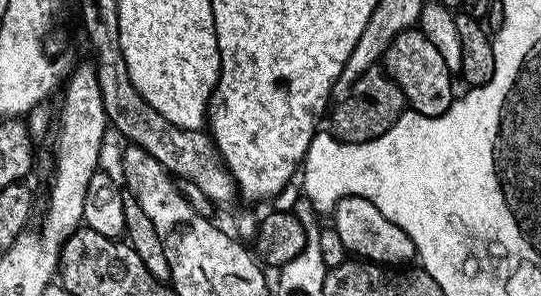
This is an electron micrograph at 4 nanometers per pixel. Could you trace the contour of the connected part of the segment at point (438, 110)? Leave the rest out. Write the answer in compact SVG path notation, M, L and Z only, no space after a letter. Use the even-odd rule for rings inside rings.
M421 29L400 33L392 41L392 45L388 45L384 56L384 70L392 77L392 81L396 81L396 85L400 85L409 110L418 111L421 115L443 115L456 98L454 83L450 80L453 79L452 72L448 65L444 65L444 57L440 57L436 45L432 45L432 41L424 37Z

